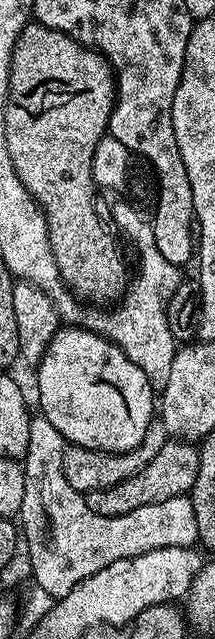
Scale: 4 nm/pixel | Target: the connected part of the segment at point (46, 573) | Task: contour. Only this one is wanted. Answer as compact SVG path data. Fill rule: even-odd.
M40 415L30 423L30 438L23 458L25 466L25 494L19 514L23 541L29 544L29 565L33 568L32 580L47 595L59 598L67 595L87 575L103 571L121 557L143 555L163 547L192 546L198 540L193 502L182 495L151 503L127 515L108 517L95 515L87 507L83 494L75 491L63 475L63 455L67 442L51 423Z

